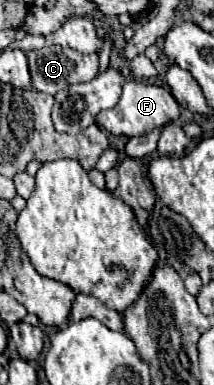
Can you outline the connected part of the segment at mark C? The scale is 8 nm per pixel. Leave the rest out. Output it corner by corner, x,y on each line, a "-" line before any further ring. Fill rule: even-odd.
47,46
27,52
27,58
33,88
45,94
55,94
99,74
99,54
81,54
71,48

